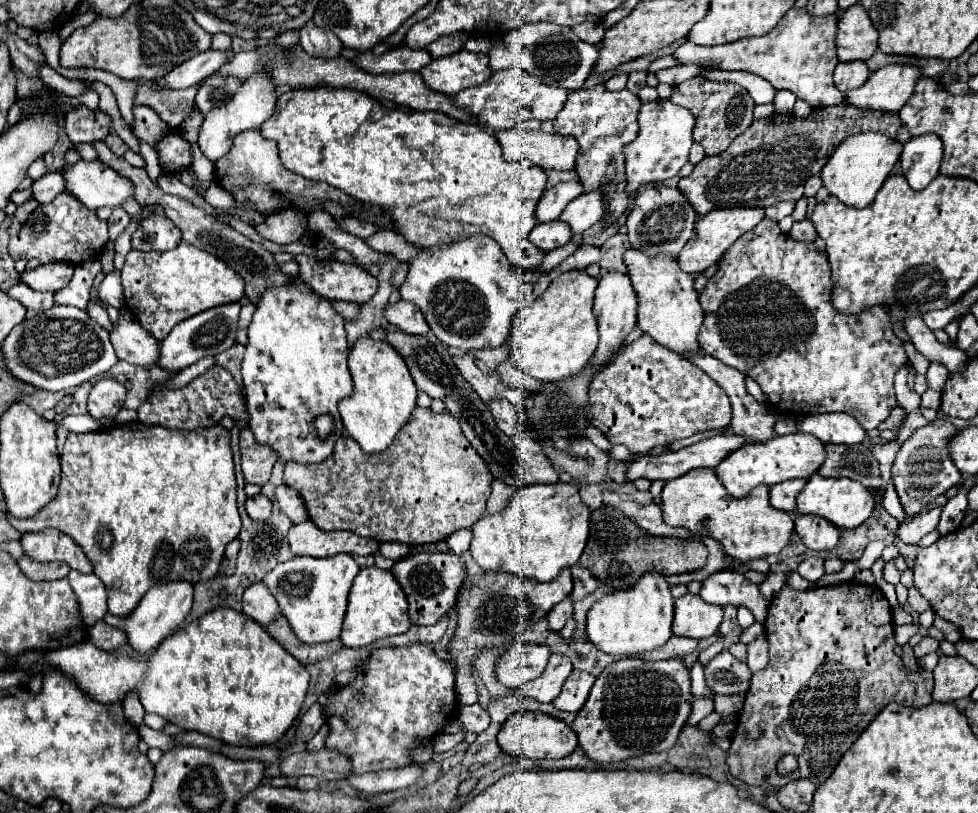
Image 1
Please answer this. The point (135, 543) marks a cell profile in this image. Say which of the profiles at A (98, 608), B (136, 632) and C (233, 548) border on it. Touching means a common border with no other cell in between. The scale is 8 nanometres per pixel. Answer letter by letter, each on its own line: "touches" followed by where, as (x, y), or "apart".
A: touches (104, 590)
B: touches (156, 586)
C: touches (226, 546)

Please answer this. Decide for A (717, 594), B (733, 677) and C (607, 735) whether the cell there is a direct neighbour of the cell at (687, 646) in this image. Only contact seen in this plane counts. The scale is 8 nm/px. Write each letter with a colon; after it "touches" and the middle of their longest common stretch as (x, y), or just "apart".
A: apart
B: apart
C: touches (657, 660)

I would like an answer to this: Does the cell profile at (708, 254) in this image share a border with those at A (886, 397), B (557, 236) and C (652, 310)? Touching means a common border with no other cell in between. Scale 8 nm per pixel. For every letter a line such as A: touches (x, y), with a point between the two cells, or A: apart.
A: touches (740, 236)
B: apart
C: touches (683, 269)

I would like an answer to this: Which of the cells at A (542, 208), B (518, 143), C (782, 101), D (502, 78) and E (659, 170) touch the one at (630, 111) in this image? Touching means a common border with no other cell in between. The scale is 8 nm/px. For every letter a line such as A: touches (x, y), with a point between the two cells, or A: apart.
A: touches (580, 185)
B: touches (576, 143)
C: apart
D: touches (563, 105)
E: touches (624, 158)

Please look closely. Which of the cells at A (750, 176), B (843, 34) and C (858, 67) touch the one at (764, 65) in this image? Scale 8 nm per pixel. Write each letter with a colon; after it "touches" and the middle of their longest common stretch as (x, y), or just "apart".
A: touches (829, 105)
B: touches (835, 39)
C: touches (832, 78)

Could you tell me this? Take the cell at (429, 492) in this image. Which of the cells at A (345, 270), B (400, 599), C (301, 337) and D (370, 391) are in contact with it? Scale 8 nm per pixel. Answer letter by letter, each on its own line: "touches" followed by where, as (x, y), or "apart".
A: apart
B: apart
C: touches (322, 460)
D: touches (390, 442)

